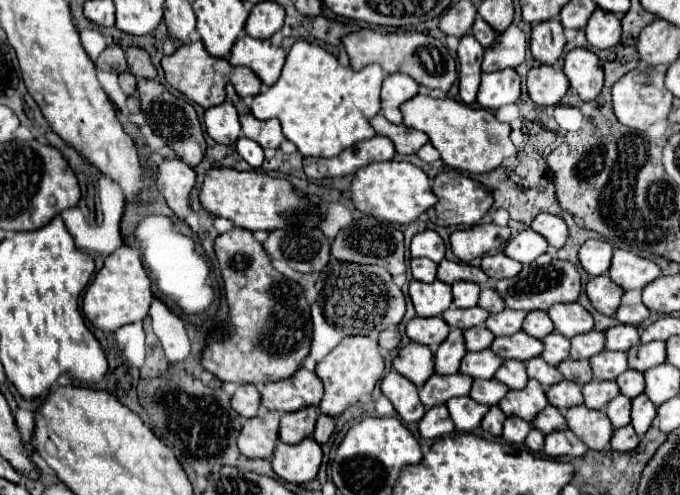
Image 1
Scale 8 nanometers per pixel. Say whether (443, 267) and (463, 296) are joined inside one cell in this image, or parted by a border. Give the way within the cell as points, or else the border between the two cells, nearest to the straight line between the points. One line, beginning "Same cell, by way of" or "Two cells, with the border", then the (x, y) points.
Two cells, with the border (451, 285), (454, 282), (468, 281), (475, 282), (477, 285), (482, 286)

